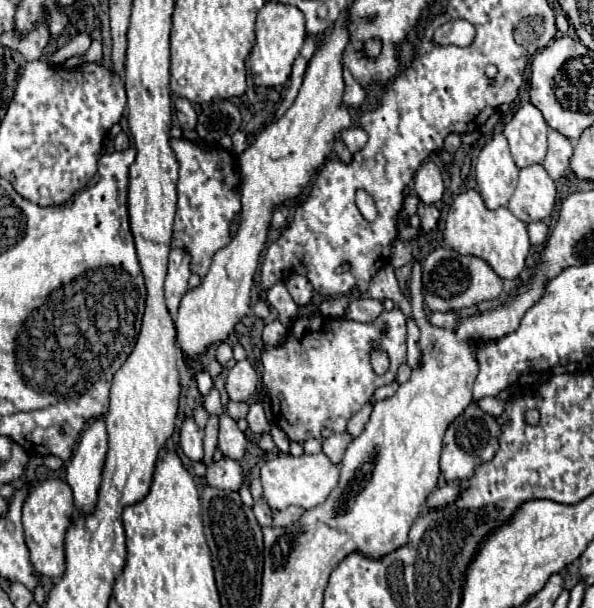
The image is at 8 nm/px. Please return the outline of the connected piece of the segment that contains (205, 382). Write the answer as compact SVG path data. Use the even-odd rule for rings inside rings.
M203 370L203 372L199 372L197 374L197 390L201 392L201 396L207 396L207 392L213 388L213 380L211 380L211 376Z

